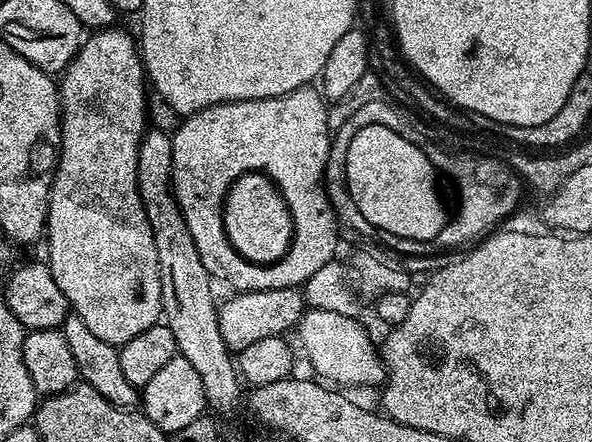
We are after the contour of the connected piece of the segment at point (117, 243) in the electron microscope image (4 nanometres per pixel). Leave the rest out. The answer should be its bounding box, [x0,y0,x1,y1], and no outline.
[45,27,163,346]

